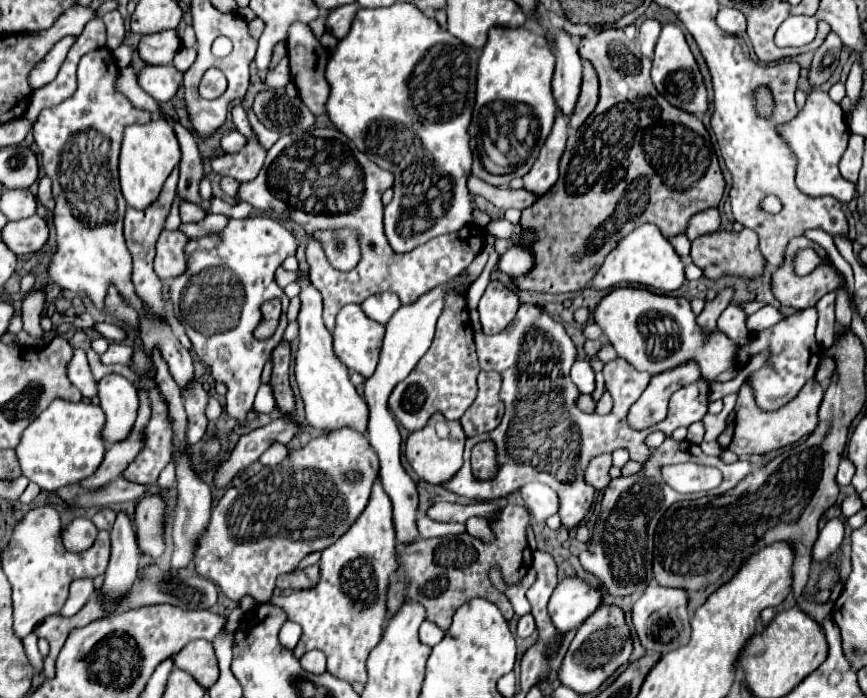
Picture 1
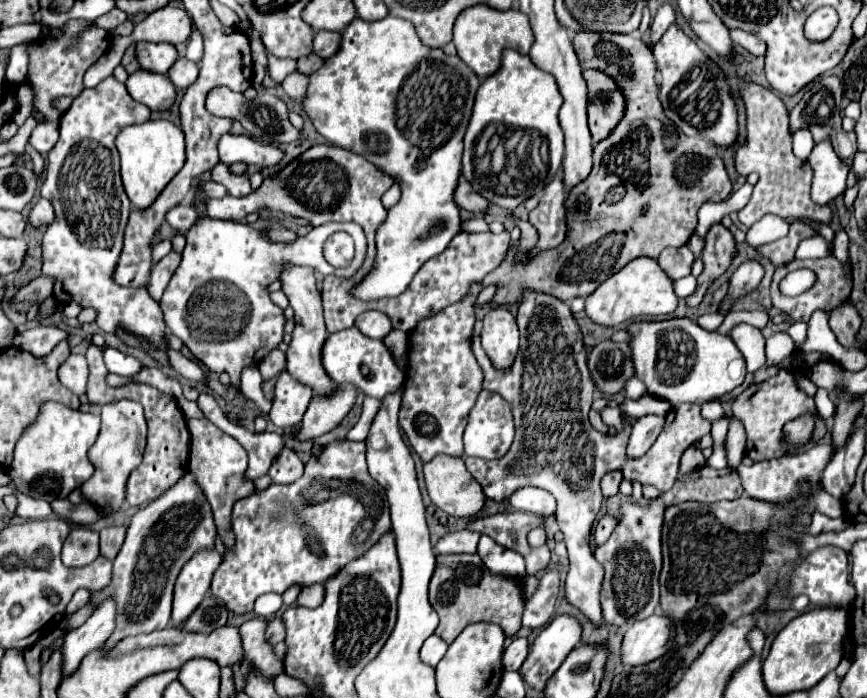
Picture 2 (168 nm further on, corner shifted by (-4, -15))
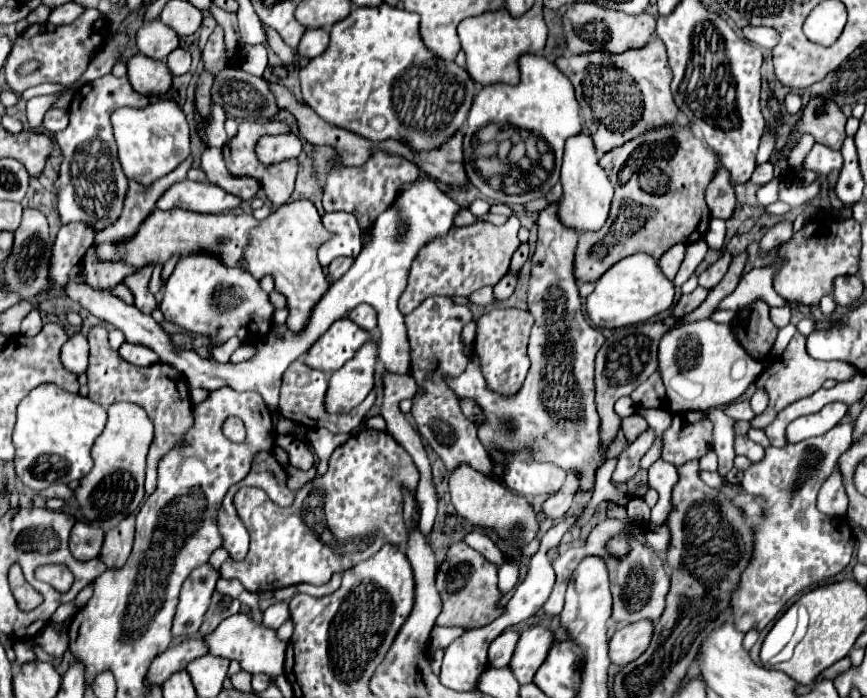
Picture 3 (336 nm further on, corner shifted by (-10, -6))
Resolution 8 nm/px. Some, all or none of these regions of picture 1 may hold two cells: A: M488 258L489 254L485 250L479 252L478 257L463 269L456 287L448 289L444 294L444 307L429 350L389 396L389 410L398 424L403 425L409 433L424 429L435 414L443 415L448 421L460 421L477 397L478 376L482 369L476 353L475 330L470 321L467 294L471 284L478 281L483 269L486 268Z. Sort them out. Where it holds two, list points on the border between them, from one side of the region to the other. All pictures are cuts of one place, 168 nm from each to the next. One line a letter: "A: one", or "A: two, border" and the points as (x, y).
A: one

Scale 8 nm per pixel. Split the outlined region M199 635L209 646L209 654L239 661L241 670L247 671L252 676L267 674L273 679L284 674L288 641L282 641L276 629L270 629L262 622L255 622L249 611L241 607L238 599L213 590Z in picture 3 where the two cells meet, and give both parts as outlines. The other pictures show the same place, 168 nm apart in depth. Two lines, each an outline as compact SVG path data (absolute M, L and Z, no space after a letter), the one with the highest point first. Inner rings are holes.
M213 590L207 614L205 614L204 621L199 629L199 635L202 637L210 635L223 620L239 613L241 608L238 599L233 599L229 595L223 595L223 593Z
M243 608L239 613L223 620L213 633L203 638L209 646L209 654L239 661L241 670L247 671L252 676L267 674L273 679L284 674L288 641L282 641L276 629L270 629L262 622L255 622L249 611Z

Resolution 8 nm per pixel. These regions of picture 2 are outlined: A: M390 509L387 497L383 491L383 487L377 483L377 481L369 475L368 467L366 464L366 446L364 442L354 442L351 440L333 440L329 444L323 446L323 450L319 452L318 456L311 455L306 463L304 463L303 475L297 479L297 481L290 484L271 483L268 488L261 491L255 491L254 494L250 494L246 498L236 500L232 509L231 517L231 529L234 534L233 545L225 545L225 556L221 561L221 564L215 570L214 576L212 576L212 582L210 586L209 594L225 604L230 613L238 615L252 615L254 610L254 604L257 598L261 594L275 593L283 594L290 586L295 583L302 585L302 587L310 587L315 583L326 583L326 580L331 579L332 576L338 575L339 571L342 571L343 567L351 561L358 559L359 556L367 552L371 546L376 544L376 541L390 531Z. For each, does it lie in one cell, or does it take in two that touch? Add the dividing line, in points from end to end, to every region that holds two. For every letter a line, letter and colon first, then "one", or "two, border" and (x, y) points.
A: one

